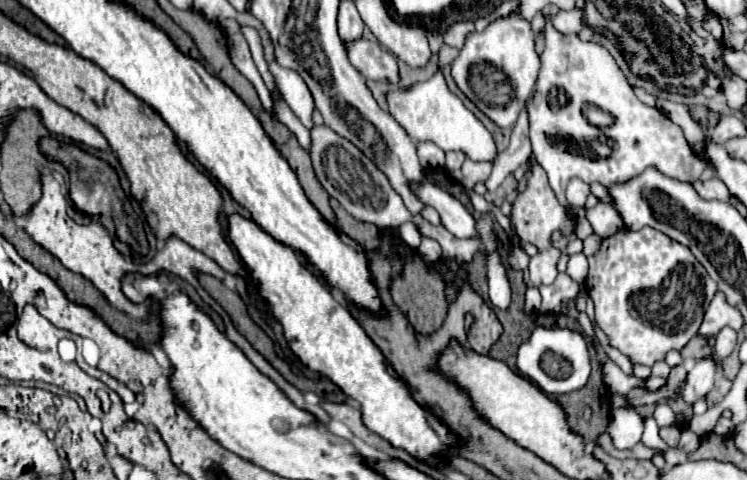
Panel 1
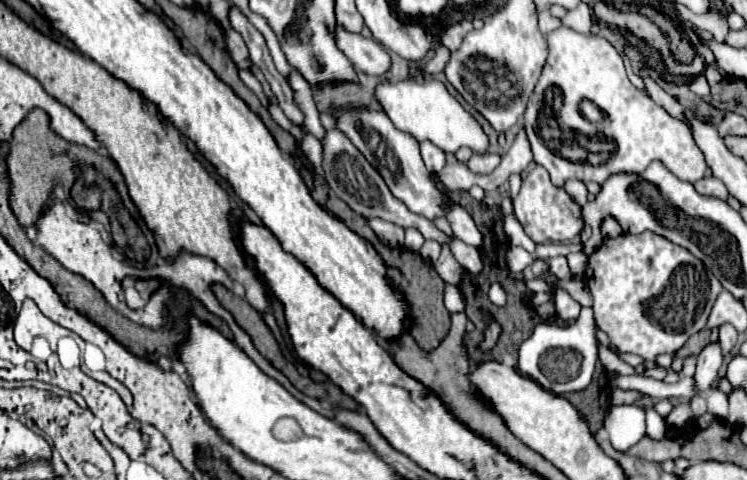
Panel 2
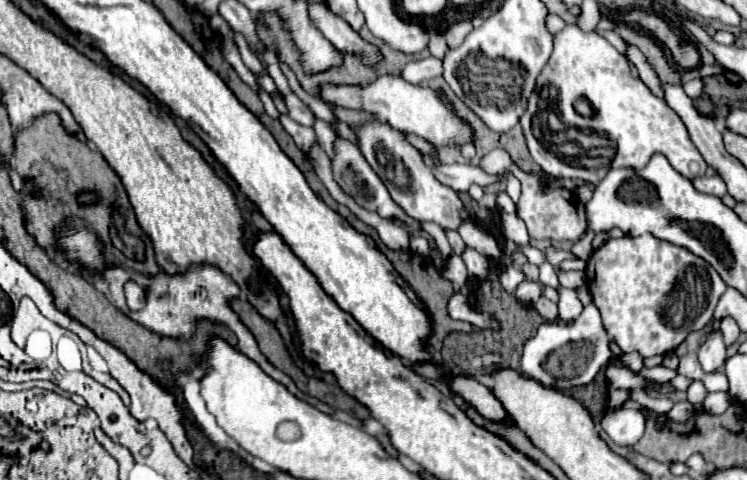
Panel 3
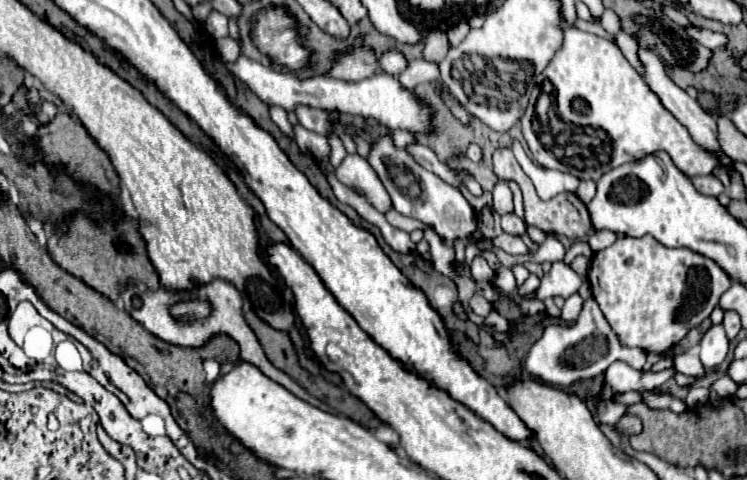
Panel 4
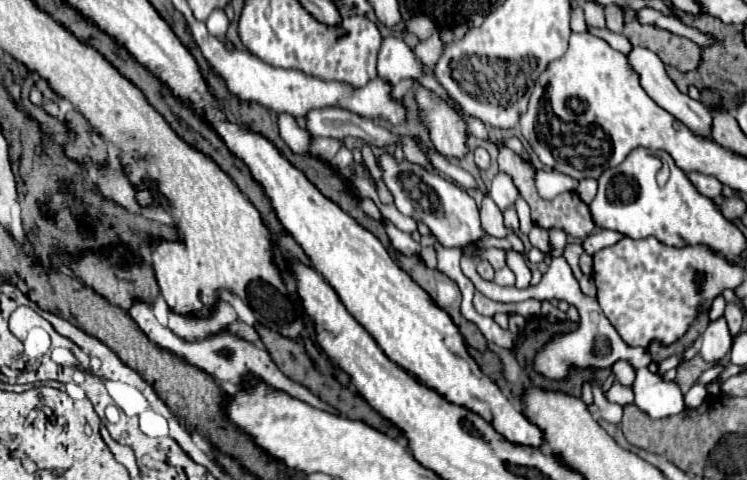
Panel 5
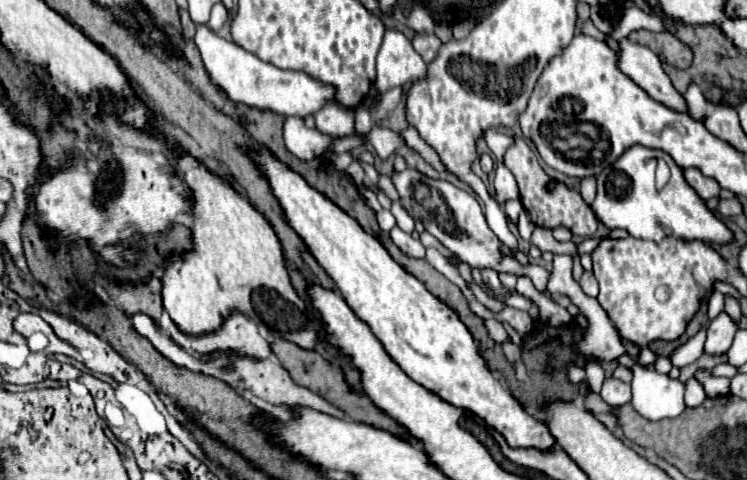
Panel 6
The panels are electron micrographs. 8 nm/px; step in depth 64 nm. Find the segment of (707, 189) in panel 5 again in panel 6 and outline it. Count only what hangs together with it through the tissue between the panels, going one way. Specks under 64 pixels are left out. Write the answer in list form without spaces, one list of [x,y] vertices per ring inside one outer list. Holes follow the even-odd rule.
[[[686,168],[684,170],[684,176],[688,180],[688,184],[698,192],[700,198],[708,200],[708,198],[714,198],[720,194],[720,184],[708,176],[704,176],[700,170],[696,168]]]

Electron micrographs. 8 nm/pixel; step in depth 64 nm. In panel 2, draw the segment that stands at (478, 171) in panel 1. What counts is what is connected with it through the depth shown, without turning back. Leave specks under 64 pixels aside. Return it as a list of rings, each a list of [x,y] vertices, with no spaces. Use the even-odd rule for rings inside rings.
[[[498,154],[472,156],[472,158],[466,162],[468,170],[474,172],[474,174],[490,174],[498,164],[500,164],[500,156],[498,156]]]

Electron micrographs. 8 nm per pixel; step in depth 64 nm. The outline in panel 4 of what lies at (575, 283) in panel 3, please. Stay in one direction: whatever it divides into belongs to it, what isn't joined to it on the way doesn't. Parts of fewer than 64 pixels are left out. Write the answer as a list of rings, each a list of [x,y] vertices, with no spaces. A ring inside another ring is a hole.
[[[554,262],[550,268],[550,274],[542,278],[538,298],[550,298],[550,296],[568,298],[570,294],[578,292],[582,282],[584,282],[584,276],[568,268],[566,262]]]

